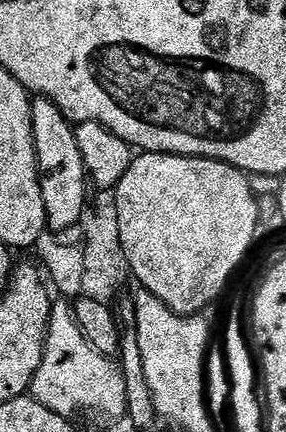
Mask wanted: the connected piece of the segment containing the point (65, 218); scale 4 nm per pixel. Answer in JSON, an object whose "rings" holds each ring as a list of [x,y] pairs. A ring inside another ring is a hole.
{"rings":[[[35,97],[30,103],[32,128],[34,129],[34,151],[38,161],[38,183],[44,196],[46,224],[51,231],[64,232],[79,225],[88,205],[86,186],[88,175],[84,156],[80,156],[80,144],[76,144],[75,127],[71,119],[50,98]]]}

